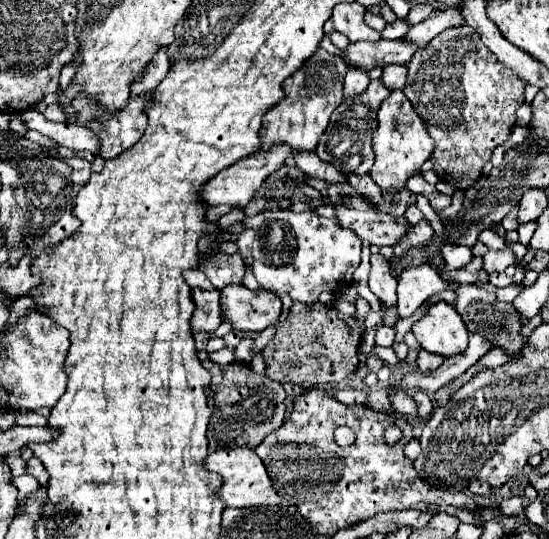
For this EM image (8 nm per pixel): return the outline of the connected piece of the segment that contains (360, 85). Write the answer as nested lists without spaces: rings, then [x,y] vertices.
[[[349,68],[347,74],[345,74],[345,78],[343,78],[343,98],[345,100],[355,98],[361,92],[365,92],[367,86],[369,86],[367,72],[359,72],[357,68]]]

